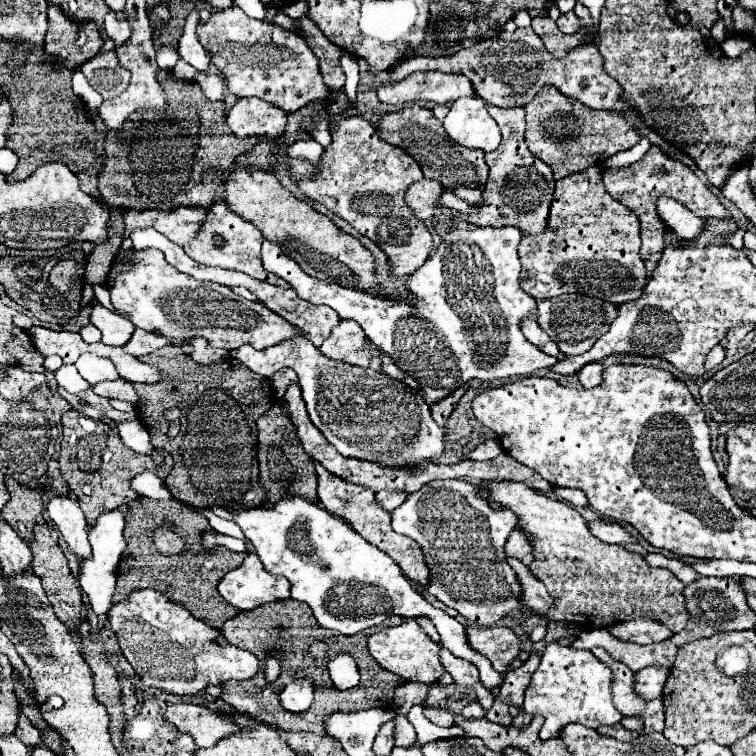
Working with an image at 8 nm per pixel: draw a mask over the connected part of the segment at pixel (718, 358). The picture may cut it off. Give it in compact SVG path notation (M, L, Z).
M723 345L713 347L713 351L707 355L707 371L713 369L713 367L717 367L723 359L725 359L725 347Z

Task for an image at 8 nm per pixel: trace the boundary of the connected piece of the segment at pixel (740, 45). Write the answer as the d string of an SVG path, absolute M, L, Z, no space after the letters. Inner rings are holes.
M727 37L723 43L721 43L721 49L729 55L729 57L739 57L741 53L745 53L749 49L749 39L745 37Z

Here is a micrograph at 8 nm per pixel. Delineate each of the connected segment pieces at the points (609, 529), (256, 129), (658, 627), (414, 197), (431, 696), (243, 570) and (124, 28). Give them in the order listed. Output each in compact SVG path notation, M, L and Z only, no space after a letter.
M597 519L597 521L589 521L589 529L593 535L597 535L597 539L605 541L605 543L615 543L615 545L627 545L627 543L637 543L635 537L621 527L619 523L611 521L611 519Z
M239 99L227 113L227 124L238 137L279 137L285 123L287 115L261 99Z
M645 617L615 623L609 627L609 633L623 641L633 641L639 645L657 643L657 641L665 641L671 637L669 627L665 627L663 623L657 623L657 619L645 619Z
M421 179L413 183L405 193L405 203L413 209L415 217L431 223L431 217L437 213L437 199L441 199L441 183L431 179Z
M441 683L429 685L425 703L427 703L427 705L439 705L439 703L443 703L443 701L447 701L447 687L441 685Z
M247 553L245 561L219 581L219 593L239 611L249 611L271 601L289 599L289 581L281 575L269 575L257 555Z
M109 11L105 17L105 33L115 41L115 47L117 47L129 39L131 27L125 21L117 21L115 11Z

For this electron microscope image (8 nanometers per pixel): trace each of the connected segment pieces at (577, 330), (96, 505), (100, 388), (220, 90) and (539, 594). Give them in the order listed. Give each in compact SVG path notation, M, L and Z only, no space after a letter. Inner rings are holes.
M579 293L559 295L559 297L553 297L553 299L539 301L539 305L537 305L537 323L559 345L561 353L565 353L569 357L583 355L585 351L589 351L593 347L593 343L603 333L607 333L615 315L617 315L615 305L601 301L601 299L587 297L587 295L579 295Z
M75 409L63 413L63 443L59 465L63 479L77 495L77 501L87 517L89 527L93 527L93 523L103 511L111 511L137 497L137 493L129 489L129 483L137 473L145 471L151 465L157 469L151 457L139 455L127 445L123 445L119 435L107 423L89 419Z
M125 379L103 381L103 383L97 383L92 388L97 395L107 397L107 399L121 399L121 401L127 401L127 403L133 403L133 405L139 401L137 391L135 391L135 385L129 383L129 381L125 381Z
M197 73L195 81L199 83L199 87L207 95L207 99L213 101L213 99L225 97L225 83L223 83L221 75L217 75L217 73Z
M507 557L507 563L513 567L513 571L517 573L521 585L523 585L523 603L527 607L531 607L539 617L545 617L545 611L551 607L553 597L549 595L549 591L545 591L543 583L529 571L527 565L523 565L517 559Z

